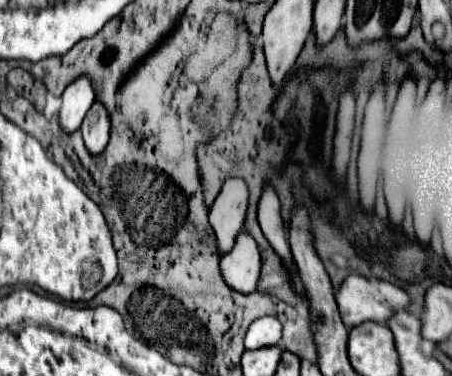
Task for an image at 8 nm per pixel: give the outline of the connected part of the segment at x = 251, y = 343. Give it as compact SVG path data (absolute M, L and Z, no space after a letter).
M258 318L250 324L246 338L244 338L244 348L246 350L258 350L258 348L266 348L266 346L276 346L282 338L282 324L272 318Z

